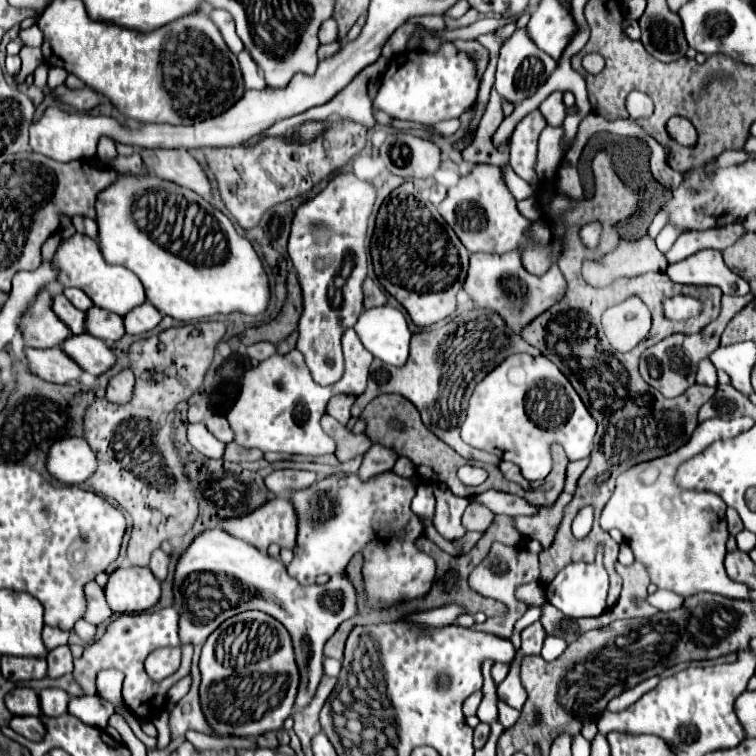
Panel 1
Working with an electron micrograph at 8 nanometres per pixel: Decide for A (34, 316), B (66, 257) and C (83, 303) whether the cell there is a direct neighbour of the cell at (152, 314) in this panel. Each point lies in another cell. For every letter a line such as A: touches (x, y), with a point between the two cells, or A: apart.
A: apart
B: touches (133, 307)
C: apart

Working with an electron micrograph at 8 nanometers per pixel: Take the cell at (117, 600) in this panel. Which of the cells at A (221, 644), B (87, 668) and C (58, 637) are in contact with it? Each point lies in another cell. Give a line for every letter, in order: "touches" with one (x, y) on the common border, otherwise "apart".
A: apart
B: touches (134, 612)
C: apart

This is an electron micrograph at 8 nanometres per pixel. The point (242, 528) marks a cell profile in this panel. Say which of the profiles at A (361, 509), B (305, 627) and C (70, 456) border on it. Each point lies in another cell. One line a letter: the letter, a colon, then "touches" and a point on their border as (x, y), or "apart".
A: touches (296, 519)
B: touches (239, 538)
C: apart

